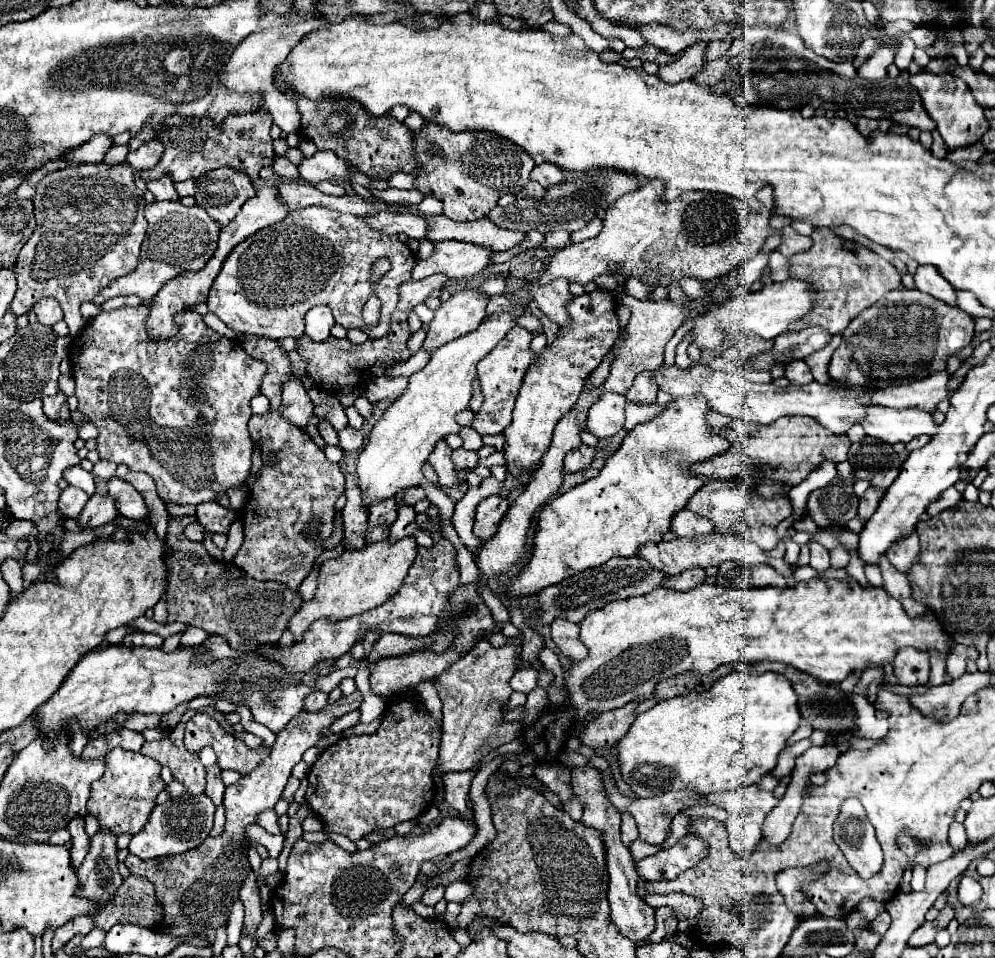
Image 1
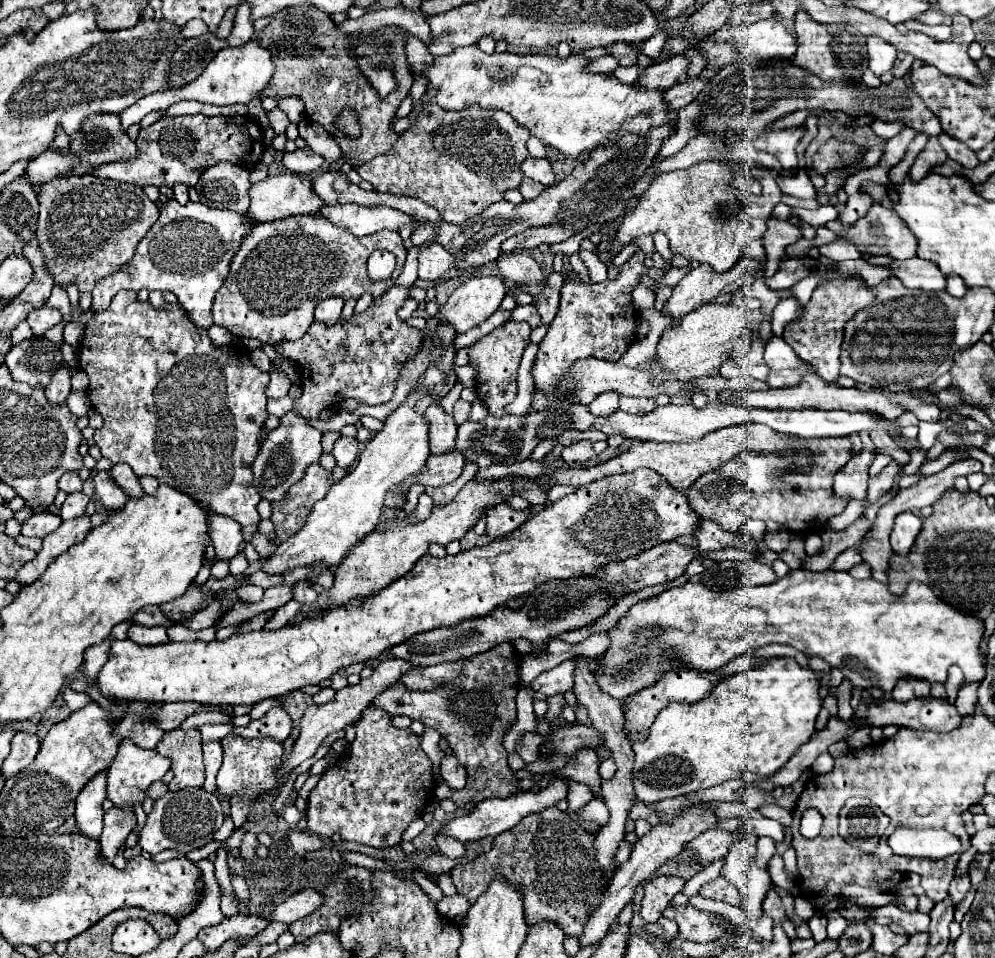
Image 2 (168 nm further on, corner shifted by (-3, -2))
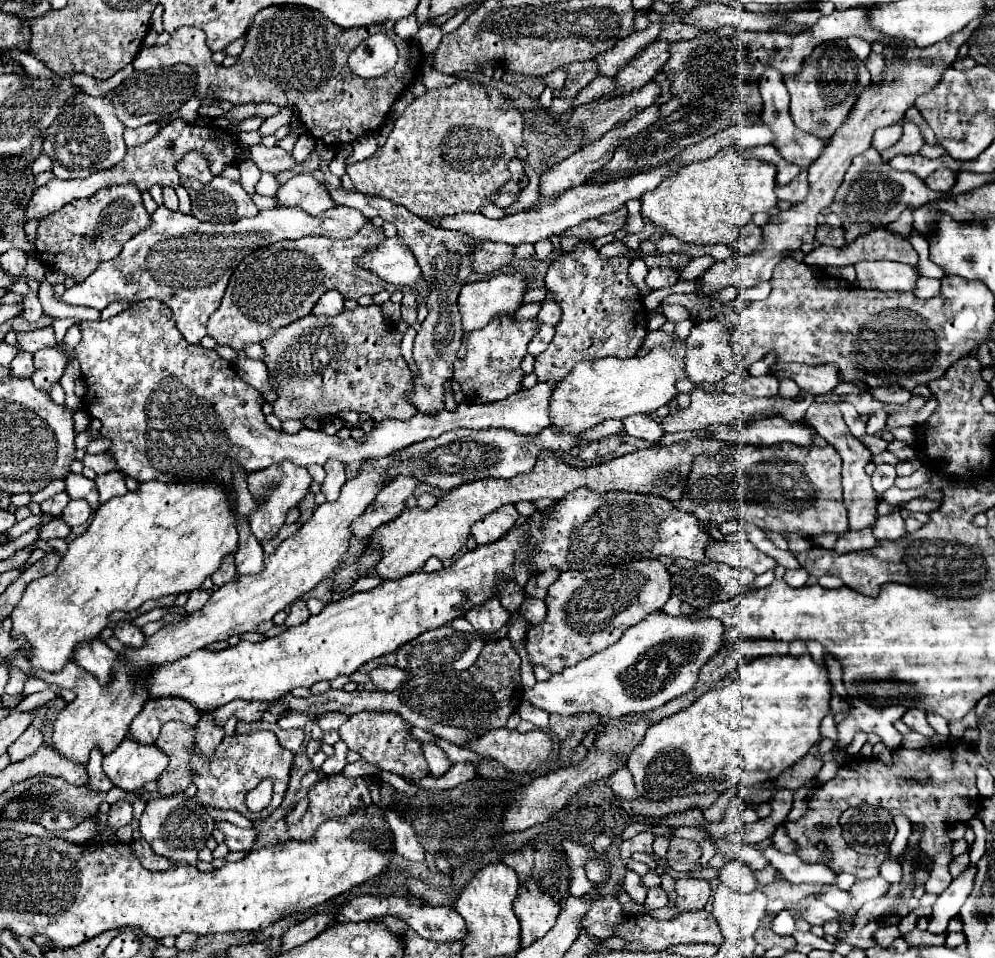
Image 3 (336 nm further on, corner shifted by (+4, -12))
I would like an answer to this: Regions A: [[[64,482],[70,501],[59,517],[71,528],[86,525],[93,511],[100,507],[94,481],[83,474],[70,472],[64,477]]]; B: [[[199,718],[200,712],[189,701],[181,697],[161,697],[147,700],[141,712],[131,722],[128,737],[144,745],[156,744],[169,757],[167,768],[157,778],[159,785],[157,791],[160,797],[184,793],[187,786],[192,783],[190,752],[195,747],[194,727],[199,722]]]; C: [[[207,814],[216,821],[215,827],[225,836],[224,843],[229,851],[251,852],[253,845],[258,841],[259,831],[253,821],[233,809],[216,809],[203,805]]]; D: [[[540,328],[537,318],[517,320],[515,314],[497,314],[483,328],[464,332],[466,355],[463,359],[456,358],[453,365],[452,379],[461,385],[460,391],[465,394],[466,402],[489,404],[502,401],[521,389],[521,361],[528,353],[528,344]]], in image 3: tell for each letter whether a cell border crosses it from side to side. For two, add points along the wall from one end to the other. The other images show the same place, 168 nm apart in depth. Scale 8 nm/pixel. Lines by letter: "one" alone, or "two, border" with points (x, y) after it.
A: two, border (70, 500), (83, 498), (93, 510)
B: two, border (193, 728), (180, 720), (168, 721), (160, 729), (154, 741), (155, 743)
C: two, border (216, 821), (227, 820), (240, 828), (254, 827)
D: one

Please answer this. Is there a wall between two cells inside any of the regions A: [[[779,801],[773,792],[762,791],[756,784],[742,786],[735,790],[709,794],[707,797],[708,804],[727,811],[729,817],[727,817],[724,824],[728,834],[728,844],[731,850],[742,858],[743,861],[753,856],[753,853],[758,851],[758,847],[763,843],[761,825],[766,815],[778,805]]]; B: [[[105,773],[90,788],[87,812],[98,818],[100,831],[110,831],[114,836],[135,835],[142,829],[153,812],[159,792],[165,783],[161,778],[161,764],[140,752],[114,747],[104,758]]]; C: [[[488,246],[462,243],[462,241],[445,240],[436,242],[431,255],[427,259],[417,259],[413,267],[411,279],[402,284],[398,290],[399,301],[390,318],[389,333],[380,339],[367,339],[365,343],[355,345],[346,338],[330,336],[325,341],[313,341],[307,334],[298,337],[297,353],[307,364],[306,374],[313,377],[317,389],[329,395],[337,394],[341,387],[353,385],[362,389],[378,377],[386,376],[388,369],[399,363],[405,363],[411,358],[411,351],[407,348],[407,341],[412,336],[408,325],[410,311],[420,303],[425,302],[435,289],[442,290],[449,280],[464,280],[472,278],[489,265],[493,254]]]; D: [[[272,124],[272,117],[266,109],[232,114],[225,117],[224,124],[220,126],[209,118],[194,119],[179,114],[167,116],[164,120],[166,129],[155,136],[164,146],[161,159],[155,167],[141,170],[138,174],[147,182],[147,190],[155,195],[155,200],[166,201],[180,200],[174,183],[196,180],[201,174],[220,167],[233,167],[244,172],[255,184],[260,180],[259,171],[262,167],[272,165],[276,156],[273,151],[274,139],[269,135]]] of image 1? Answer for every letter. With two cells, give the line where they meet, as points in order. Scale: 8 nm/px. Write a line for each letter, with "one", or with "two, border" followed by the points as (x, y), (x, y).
A: one
B: one
C: two, border (411, 278), (420, 279), (441, 272), (448, 280)
D: two, border (147, 182), (157, 177), (168, 176), (173, 184)

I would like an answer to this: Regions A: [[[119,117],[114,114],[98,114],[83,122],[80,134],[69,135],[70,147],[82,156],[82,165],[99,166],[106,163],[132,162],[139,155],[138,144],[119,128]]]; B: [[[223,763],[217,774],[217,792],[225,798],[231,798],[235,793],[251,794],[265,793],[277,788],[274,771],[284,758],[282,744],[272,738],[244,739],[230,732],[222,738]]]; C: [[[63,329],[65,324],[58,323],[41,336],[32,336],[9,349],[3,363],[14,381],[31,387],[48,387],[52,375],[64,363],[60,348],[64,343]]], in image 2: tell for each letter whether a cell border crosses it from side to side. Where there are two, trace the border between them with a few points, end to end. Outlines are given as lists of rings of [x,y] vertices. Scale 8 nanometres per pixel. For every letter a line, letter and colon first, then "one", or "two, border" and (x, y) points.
A: one
B: one
C: one

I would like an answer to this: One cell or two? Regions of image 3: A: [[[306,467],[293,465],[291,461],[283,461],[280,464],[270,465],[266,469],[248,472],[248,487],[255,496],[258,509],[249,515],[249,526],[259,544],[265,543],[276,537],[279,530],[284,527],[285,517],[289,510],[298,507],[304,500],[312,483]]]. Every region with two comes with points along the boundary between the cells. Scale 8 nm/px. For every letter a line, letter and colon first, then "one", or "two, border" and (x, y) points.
A: one

